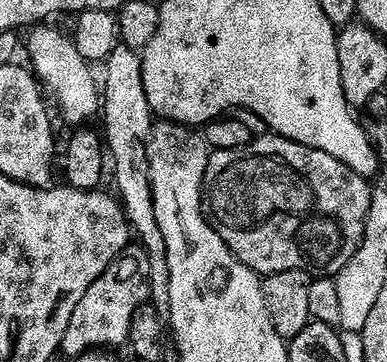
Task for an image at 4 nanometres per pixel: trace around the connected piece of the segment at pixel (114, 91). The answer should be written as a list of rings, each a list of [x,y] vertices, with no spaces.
[[[119,43],[110,58],[104,62],[106,85],[104,81],[104,117],[106,131],[104,143],[108,157],[114,160],[114,179],[118,183],[117,194],[126,210],[126,216],[133,232],[146,244],[145,264],[148,266],[148,297],[153,308],[166,311],[170,308],[170,268],[168,267],[168,243],[164,243],[164,231],[156,223],[156,207],[152,199],[150,183],[150,160],[148,143],[150,132],[156,124],[156,115],[148,103],[148,91],[144,91],[144,71],[139,50],[129,49]]]

